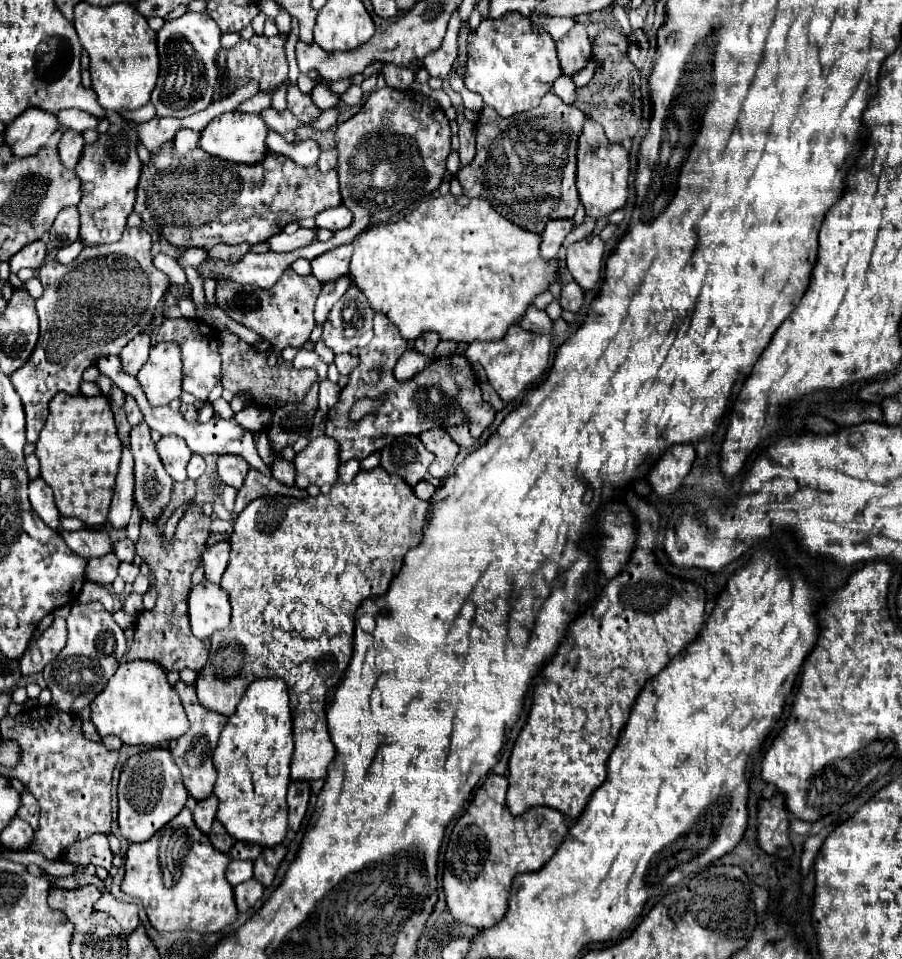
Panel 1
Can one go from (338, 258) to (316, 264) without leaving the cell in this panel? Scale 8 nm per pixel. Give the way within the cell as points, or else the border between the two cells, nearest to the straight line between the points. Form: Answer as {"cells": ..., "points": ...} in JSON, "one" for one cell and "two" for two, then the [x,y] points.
{"cells":"one","points":[[327,266]]}

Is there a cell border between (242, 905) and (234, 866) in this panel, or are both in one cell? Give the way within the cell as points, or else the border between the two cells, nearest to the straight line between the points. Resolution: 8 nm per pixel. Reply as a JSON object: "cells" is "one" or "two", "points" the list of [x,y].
{"cells":"two","points":[[234,888],[237,885],[239,885],[239,883],[244,883],[245,881],[248,881],[249,879],[253,878]]}

